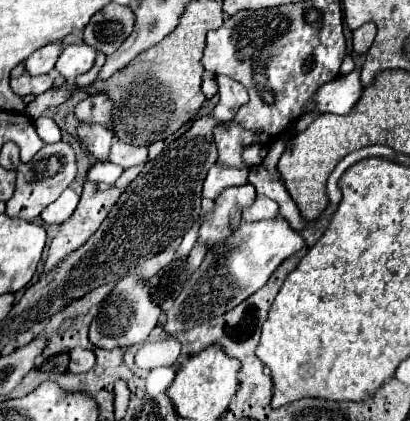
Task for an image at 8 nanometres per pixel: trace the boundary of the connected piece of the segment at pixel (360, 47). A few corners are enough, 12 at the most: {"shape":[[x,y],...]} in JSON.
{"shape":[[365,23],[353,31],[353,51],[365,55],[377,29]]}

